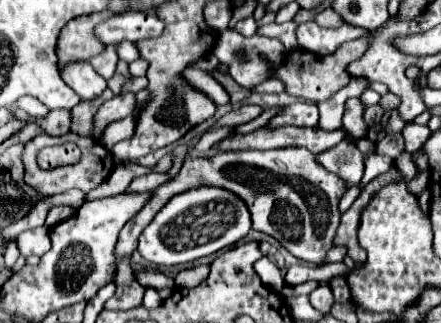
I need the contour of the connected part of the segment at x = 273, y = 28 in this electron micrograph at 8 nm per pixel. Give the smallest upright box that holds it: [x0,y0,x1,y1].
[257,22,301,52]

